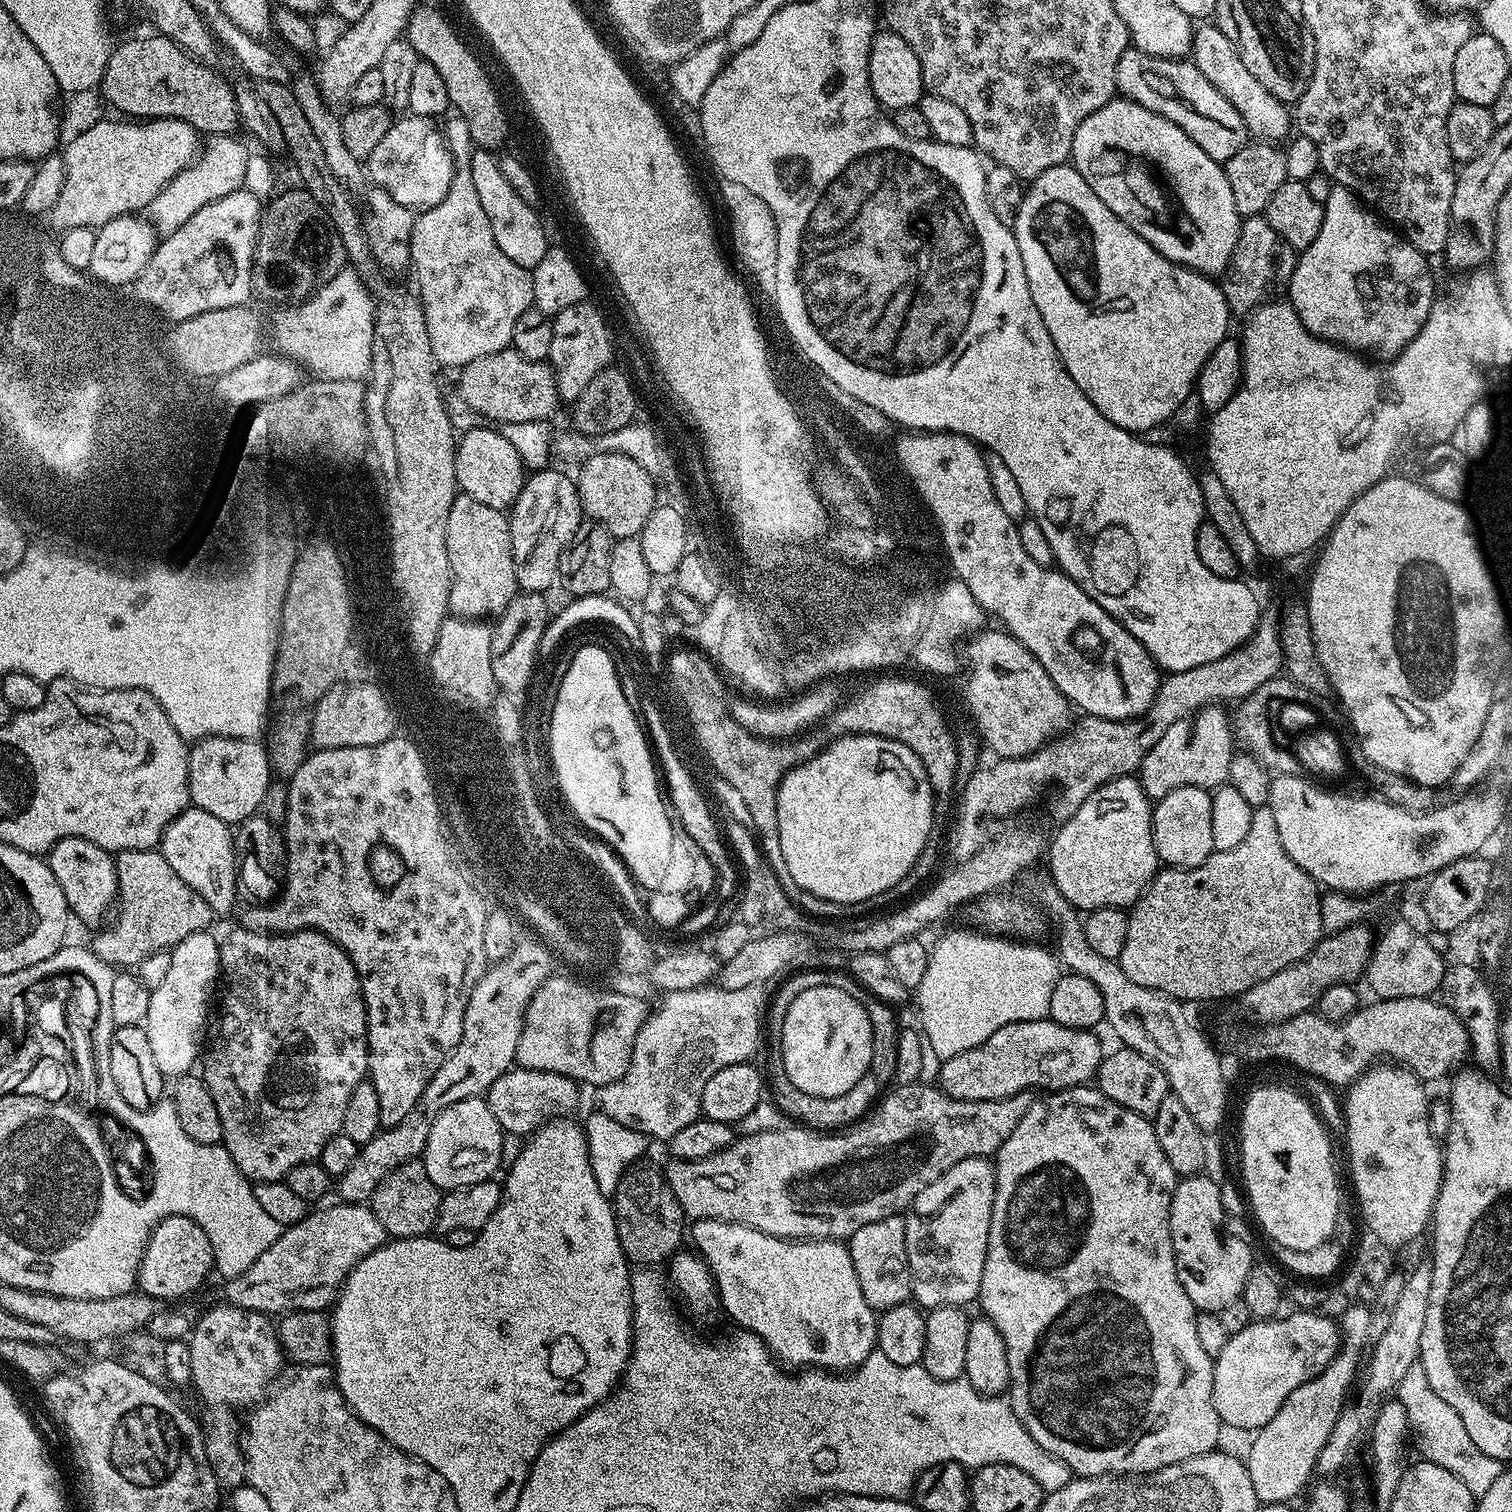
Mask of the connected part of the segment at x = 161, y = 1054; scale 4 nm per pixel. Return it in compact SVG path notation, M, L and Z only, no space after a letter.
M211 931L190 934L190 938L182 938L175 948L171 949L172 961L170 971L162 981L162 986L151 989L150 1010L148 1019L143 1025L145 1034L150 1042L150 1054L154 1054L154 1063L158 1065L158 1070L166 1078L183 1076L193 1071L192 1063L197 1063L202 1052L202 1036L200 1031L205 1031L209 1023L208 1016L208 995L212 992L212 983L217 983L220 971L220 946L217 937L212 937Z

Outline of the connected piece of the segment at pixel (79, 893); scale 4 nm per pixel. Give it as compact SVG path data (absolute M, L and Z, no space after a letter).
M62 838L47 853L46 863L58 886L62 886L62 894L75 919L77 916L84 924L96 924L107 914L111 904L113 907L118 896L113 853L94 846L94 842L86 842L86 838Z

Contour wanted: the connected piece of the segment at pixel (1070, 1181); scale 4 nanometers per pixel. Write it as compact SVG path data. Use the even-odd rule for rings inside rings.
M1089 1090L1075 1092L1065 1096L1051 1096L1045 1100L1033 1100L1027 1105L1023 1113L1017 1115L1016 1122L1010 1134L998 1146L998 1150L987 1161L988 1185L990 1186L990 1202L988 1203L988 1229L984 1235L984 1246L980 1251L980 1265L978 1266L978 1282L974 1286L974 1294L970 1301L970 1312L977 1325L984 1324L983 1331L992 1337L992 1341L1000 1348L1002 1358L1010 1374L1010 1390L1006 1401L1008 1417L1022 1430L1022 1434L1040 1452L1050 1454L1054 1459L1061 1460L1068 1469L1071 1479L1081 1484L1110 1484L1121 1480L1132 1480L1135 1476L1156 1476L1159 1472L1170 1470L1180 1462L1187 1462L1190 1458L1205 1457L1219 1451L1218 1441L1221 1429L1225 1426L1218 1410L1218 1394L1216 1393L1217 1365L1202 1354L1202 1336L1200 1326L1201 1316L1196 1313L1190 1298L1186 1298L1186 1290L1180 1281L1180 1261L1176 1259L1176 1227L1174 1214L1176 1213L1176 1198L1180 1194L1182 1182L1170 1170L1170 1162L1166 1162L1166 1154L1162 1154L1162 1145L1158 1143L1158 1134L1149 1121L1134 1118L1134 1114L1126 1114L1122 1106L1114 1106L1110 1098L1106 1098L1103 1091Z

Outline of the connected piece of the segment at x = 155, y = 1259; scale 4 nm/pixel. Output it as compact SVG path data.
M167 1216L152 1232L142 1254L138 1273L139 1291L155 1300L180 1300L204 1284L204 1279L214 1272L214 1250L210 1238L198 1222L185 1216Z

